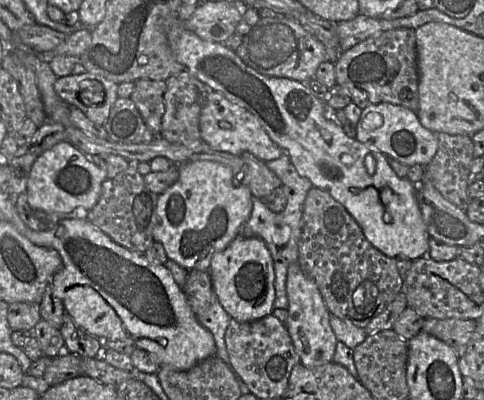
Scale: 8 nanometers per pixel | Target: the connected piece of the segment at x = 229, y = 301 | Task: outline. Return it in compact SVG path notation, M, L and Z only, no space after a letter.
M239 234L224 250L213 255L208 272L218 301L232 319L249 322L272 314L275 272L271 253L262 239Z

